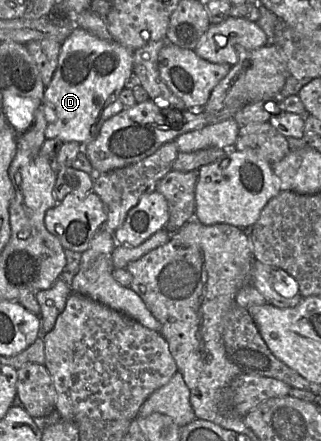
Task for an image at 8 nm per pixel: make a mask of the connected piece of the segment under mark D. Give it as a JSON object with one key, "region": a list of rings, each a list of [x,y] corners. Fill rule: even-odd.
{"region":[[[75,26],[69,37],[62,43],[57,68],[48,86],[45,87],[45,114],[47,139],[60,139],[62,142],[78,142],[83,146],[93,141],[102,124],[126,107],[120,100],[126,80],[133,73],[133,52],[114,40],[102,40],[90,32]]]}

